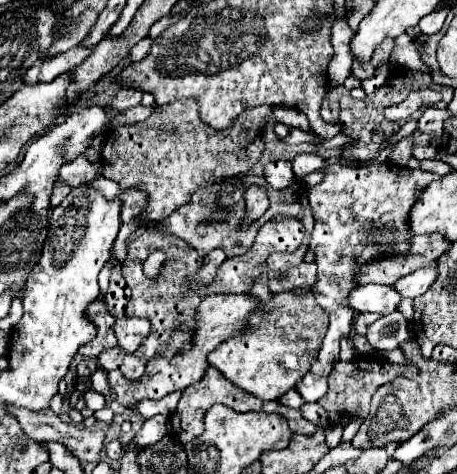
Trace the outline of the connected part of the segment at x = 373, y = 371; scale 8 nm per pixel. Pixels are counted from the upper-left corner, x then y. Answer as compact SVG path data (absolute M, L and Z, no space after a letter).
M357 357L353 361L337 361L335 363L335 369L331 371L331 377L329 377L329 391L325 393L325 397L319 399L319 405L327 411L327 417L329 417L329 423L331 425L349 425L351 421L357 421L357 419L365 419L367 413L369 413L369 403L371 403L371 397L375 393L375 389L395 377L415 377L419 375L419 369L415 369L415 365L407 365L407 367L401 367L397 363L391 363L391 367L387 363L379 363L371 357Z

